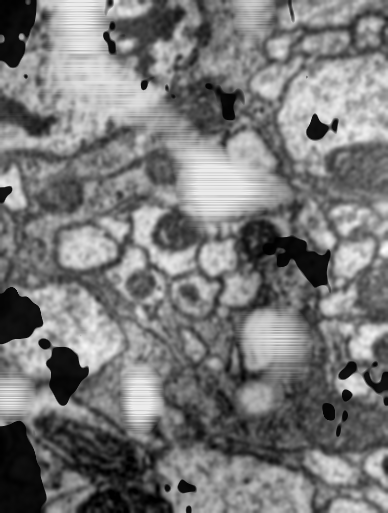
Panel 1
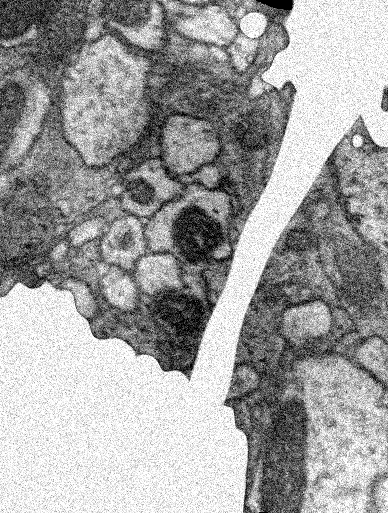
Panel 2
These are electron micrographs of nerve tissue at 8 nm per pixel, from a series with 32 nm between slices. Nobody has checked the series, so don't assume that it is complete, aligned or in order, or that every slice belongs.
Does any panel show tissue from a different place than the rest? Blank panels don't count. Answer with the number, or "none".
none

